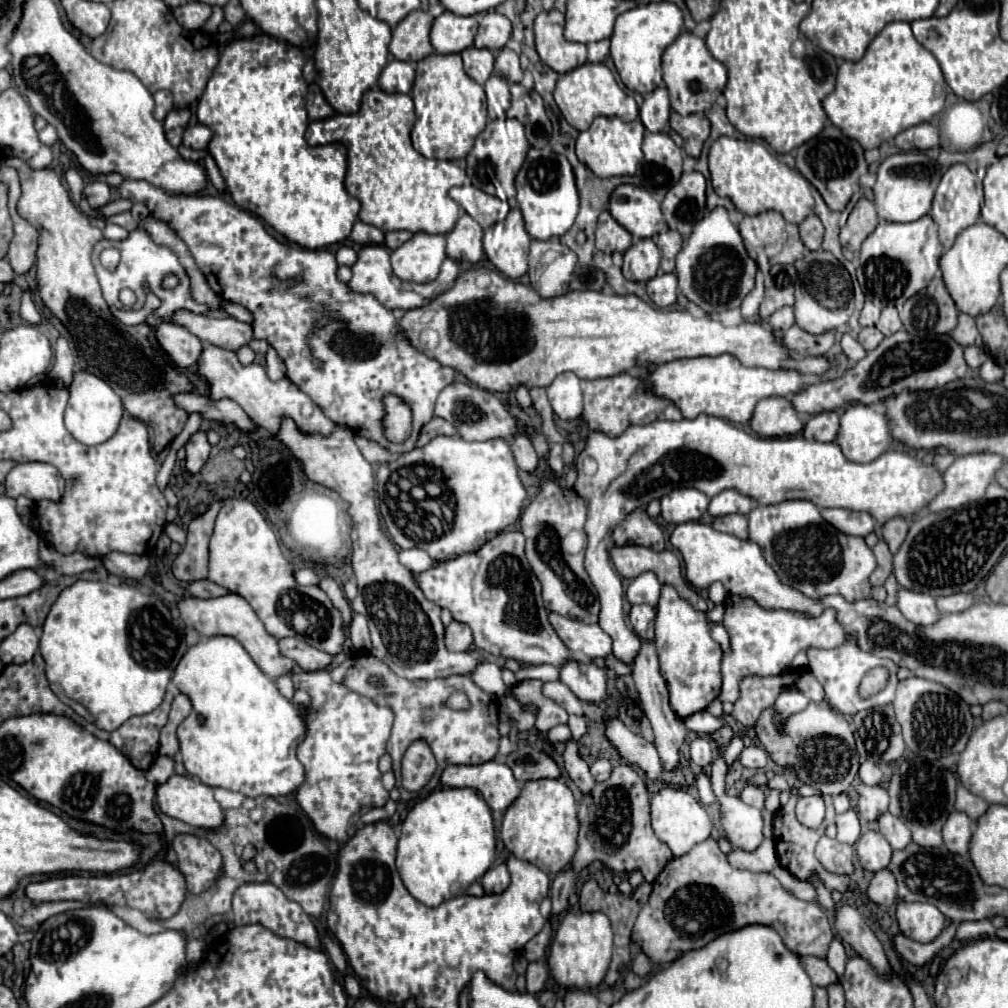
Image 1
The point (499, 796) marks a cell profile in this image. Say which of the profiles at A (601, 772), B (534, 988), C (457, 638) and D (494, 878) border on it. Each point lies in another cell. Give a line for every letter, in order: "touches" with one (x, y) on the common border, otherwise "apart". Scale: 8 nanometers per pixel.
A: apart
B: apart
C: apart
D: apart

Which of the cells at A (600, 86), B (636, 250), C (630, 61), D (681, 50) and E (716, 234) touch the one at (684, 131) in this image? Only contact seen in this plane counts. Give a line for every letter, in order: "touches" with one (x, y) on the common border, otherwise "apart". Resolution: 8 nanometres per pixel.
A: apart
B: apart
C: apart
D: touches (688, 114)
E: apart

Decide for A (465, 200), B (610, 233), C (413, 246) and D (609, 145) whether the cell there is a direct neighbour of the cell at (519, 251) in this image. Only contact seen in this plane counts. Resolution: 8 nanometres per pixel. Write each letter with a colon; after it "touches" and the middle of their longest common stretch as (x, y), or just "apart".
A: touches (495, 223)
B: apart
C: apart
D: apart

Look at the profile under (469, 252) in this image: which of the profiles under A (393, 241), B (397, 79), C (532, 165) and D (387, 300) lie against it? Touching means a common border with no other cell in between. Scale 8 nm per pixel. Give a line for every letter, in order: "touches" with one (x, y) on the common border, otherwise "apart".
A: apart
B: apart
C: apart
D: touches (457, 260)

